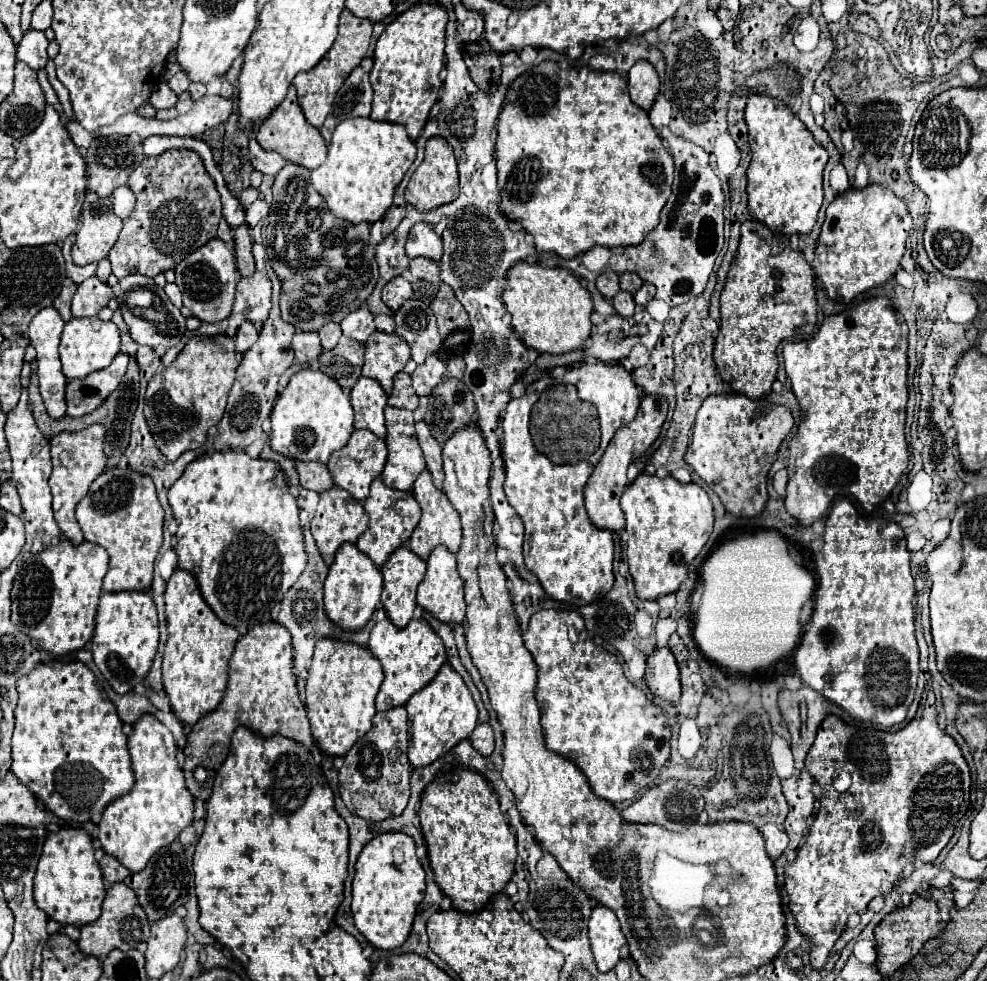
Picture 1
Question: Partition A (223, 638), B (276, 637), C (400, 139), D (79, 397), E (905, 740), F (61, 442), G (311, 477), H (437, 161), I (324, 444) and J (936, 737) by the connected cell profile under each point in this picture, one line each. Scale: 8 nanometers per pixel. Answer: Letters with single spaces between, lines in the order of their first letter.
A
B
C
D
E J
F
G
H
I

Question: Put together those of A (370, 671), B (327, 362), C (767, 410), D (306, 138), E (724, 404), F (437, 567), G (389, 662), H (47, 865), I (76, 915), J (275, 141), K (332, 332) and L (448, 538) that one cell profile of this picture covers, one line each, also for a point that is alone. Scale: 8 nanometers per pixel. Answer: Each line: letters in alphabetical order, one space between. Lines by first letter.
A
B
C E
D J
F
G
H I
K
L

